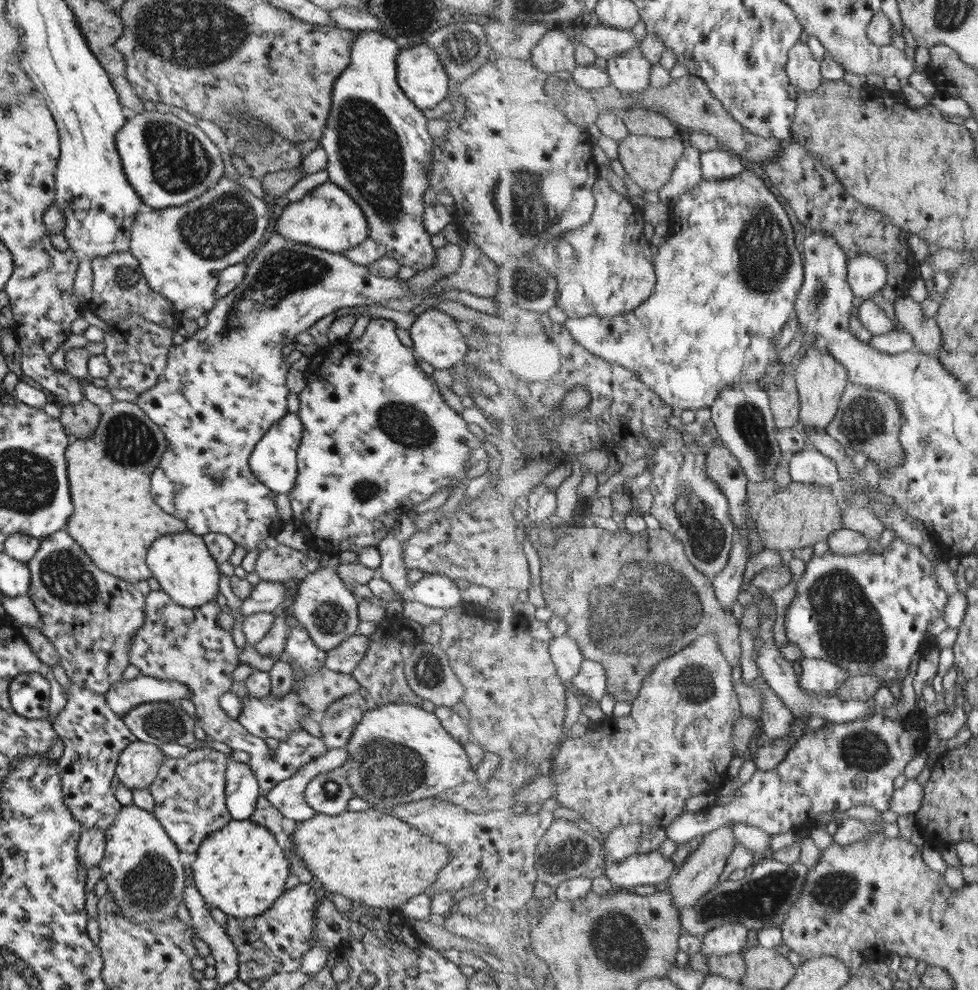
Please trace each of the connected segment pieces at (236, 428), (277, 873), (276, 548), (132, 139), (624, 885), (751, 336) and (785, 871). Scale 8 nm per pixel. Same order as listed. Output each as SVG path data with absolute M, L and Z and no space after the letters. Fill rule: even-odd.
M275 233L257 250L257 254L253 256L251 262L246 264L243 280L228 292L224 297L218 298L211 311L205 316L207 325L203 328L198 328L194 335L185 338L181 344L170 346L167 353L166 365L163 372L158 376L157 382L145 392L142 392L134 403L147 415L147 418L154 422L164 434L166 447L157 468L153 470L151 476L151 498L153 502L167 514L171 514L175 518L184 521L186 530L189 533L194 533L197 536L202 536L207 533L221 533L228 536L236 546L242 546L249 551L251 548L256 548L261 540L267 540L268 537L273 538L277 531L283 525L282 521L275 510L274 496L272 490L261 484L250 471L248 467L248 457L260 437L262 437L267 429L275 424L286 412L287 404L285 396L288 391L285 387L285 374L288 371L288 363L281 359L281 348L283 345L292 343L295 335L299 332L306 331L319 319L328 314L335 313L340 308L359 307L366 304L374 304L374 302L389 302L389 300L407 300L414 296L421 296L426 288L410 289L405 284L403 279L398 277L383 278L371 274L366 267L353 264L347 257L342 254L334 254L325 250L318 250L309 246L301 245L297 242L283 239L279 233Z
M233 819L205 837L194 853L195 860L189 869L192 876L190 882L197 889L204 902L221 910L227 917L241 919L263 914L284 891L283 884L285 884L285 878L289 873L288 860L284 857L283 851L274 837L275 835L266 828L252 821Z
M272 543L257 555L254 571L261 581L283 582L303 573L307 560L304 551Z
M145 109L131 119L125 119L115 135L114 143L125 180L129 182L133 192L137 193L141 203L154 210L185 205L215 187L217 180L223 177L223 160L217 146L209 141L198 126L189 125L171 113L161 114Z
M657 850L630 856L618 864L611 863L605 874L622 890L630 890L642 884L661 884L675 875L678 868L679 866L671 861L671 856L665 857Z
M744 171L741 175L737 175L731 180L705 180L699 182L693 190L681 196L681 200L677 204L670 204L673 206L670 214L670 236L664 244L658 245L659 250L656 259L657 267L657 290L643 306L617 316L617 318L601 317L592 315L584 318L567 319L565 325L569 327L571 334L580 342L583 347L593 354L621 366L635 371L666 403L672 405L678 410L696 411L698 408L708 407L711 409L713 403L720 396L720 392L725 390L728 386L740 385L741 383L755 383L759 378L763 378L767 374L767 366L772 367L778 360L775 349L771 345L771 339L775 338L777 334L781 334L783 324L787 324L787 320L794 316L796 308L796 300L799 296L803 284L803 254L799 252L797 244L795 244L795 232L793 232L793 224L781 204L780 196L773 189L765 185L765 182L753 174L753 172ZM763 212L763 240L745 240L749 226L759 220L759 214Z
M772 856L761 857L752 871L743 879L730 878L725 882L719 882L718 885L710 890L703 898L700 898L693 906L687 907L680 912L680 920L684 932L704 936L709 931L719 929L729 923L741 923L745 925L747 930L754 928L760 931L763 927L775 925L782 928L782 924L786 921L786 916L791 912L792 906L801 898L807 875L810 868L803 862L795 862L795 864L787 864L778 861Z

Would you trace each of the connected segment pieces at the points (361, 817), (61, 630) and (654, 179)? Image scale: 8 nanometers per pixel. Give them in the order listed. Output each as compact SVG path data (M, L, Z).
M368 808L359 812L345 810L335 816L315 813L311 818L294 822L290 841L294 854L312 874L312 878L317 880L322 892L328 895L340 894L373 908L398 909L412 896L426 891L434 883L438 870L448 861L445 845L431 842L425 833L419 834L410 824L377 809Z
M58 530L51 534L51 536L40 539L39 541L40 543L35 554L26 562L26 567L30 574L26 595L32 600L38 614L40 614L40 620L42 620L42 626L39 626L40 633L53 645L53 648L59 656L59 666L65 671L65 675L67 675L69 681L73 681L73 683L79 685L79 688L83 690L89 690L91 693L104 696L115 682L122 681L121 675L123 675L123 671L125 671L125 668L129 665L127 649L129 649L130 640L132 640L132 636L135 636L135 633L140 629L144 621L144 595L135 588L133 583L129 583L121 578L107 574L103 570L99 570L91 562L91 559L83 554L83 550L81 550L63 530Z
M629 135L620 142L619 160L641 190L659 193L671 181L676 164L684 156L686 147L687 143L681 135L667 139Z

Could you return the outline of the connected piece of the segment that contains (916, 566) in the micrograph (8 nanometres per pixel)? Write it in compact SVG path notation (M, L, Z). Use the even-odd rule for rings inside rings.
M894 537L893 541L889 543L884 551L880 554L875 554L871 549L852 555L842 555L831 550L823 553L821 556L814 556L809 564L806 565L805 571L797 582L795 597L792 599L789 609L785 615L785 631L787 638L794 643L797 643L801 647L801 652L806 658L821 658L829 660L837 666L841 666L845 670L845 674L848 677L855 676L876 676L883 681L883 686L892 680L897 680L902 684L903 679L909 676L909 666L913 666L915 662L915 655L921 656L921 650L925 646L925 640L930 638L931 642L935 640L935 636L927 636L928 626L934 618L944 616L944 610L946 609L947 600L949 600L950 594L942 586L939 586L934 571L934 565L930 556L923 556L921 548L919 546L913 546L907 544L899 537Z

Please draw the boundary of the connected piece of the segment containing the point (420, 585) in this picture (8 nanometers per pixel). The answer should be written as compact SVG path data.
M423 574L409 586L408 595L409 599L433 608L451 609L462 604L455 581L437 574Z

